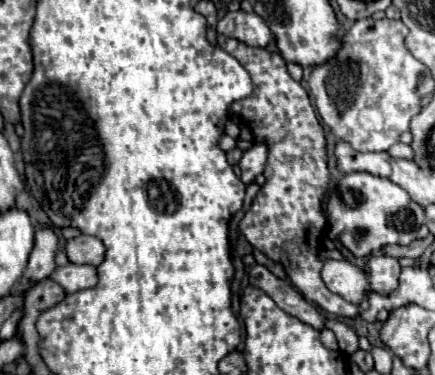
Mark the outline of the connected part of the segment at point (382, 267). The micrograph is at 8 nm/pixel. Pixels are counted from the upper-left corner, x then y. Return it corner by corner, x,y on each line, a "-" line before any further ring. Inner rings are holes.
374,254
366,264
366,278
370,284
370,292
376,292
380,296
388,296
398,288
400,278
400,262
398,258
386,256
386,254

